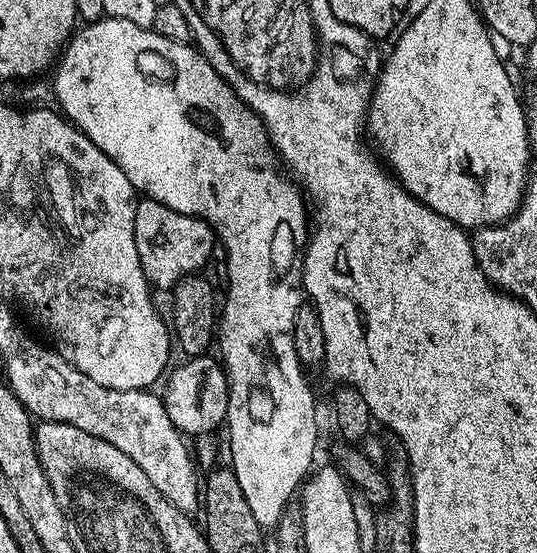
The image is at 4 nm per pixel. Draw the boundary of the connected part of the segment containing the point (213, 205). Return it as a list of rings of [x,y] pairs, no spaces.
[[[104,16],[101,20],[84,23],[63,45],[61,55],[54,65],[55,80],[53,87],[62,115],[70,120],[79,131],[84,132],[93,142],[93,146],[109,157],[117,166],[121,166],[121,174],[129,178],[136,193],[142,194],[148,200],[156,200],[169,210],[177,210],[186,216],[195,216],[203,220],[221,245],[221,252],[227,255],[227,297],[221,300],[221,315],[217,320],[217,348],[221,363],[227,372],[229,386],[229,406],[225,421],[225,433],[231,439],[231,460],[229,466],[237,474],[237,483],[245,493],[245,502],[249,502],[249,510],[253,510],[253,518],[264,530],[274,529],[281,518],[285,506],[300,491],[301,485],[308,479],[312,471],[311,463],[315,460],[315,443],[319,440],[319,424],[315,421],[315,396],[307,385],[305,369],[297,358],[297,350],[293,342],[293,326],[295,325],[295,310],[304,303],[303,286],[303,254],[309,239],[309,208],[305,203],[304,193],[298,183],[283,180],[281,173],[275,169],[277,156],[267,135],[263,121],[235,95],[230,84],[222,80],[213,70],[211,63],[199,53],[199,49],[190,43],[173,38],[165,38],[150,28],[136,26],[134,22],[125,22],[125,18]]]

